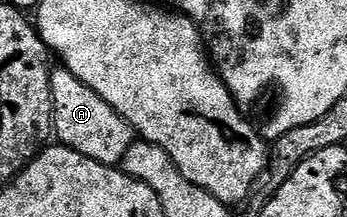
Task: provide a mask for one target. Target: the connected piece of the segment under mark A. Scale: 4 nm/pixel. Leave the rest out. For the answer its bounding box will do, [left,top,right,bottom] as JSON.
[51,68,137,167]

